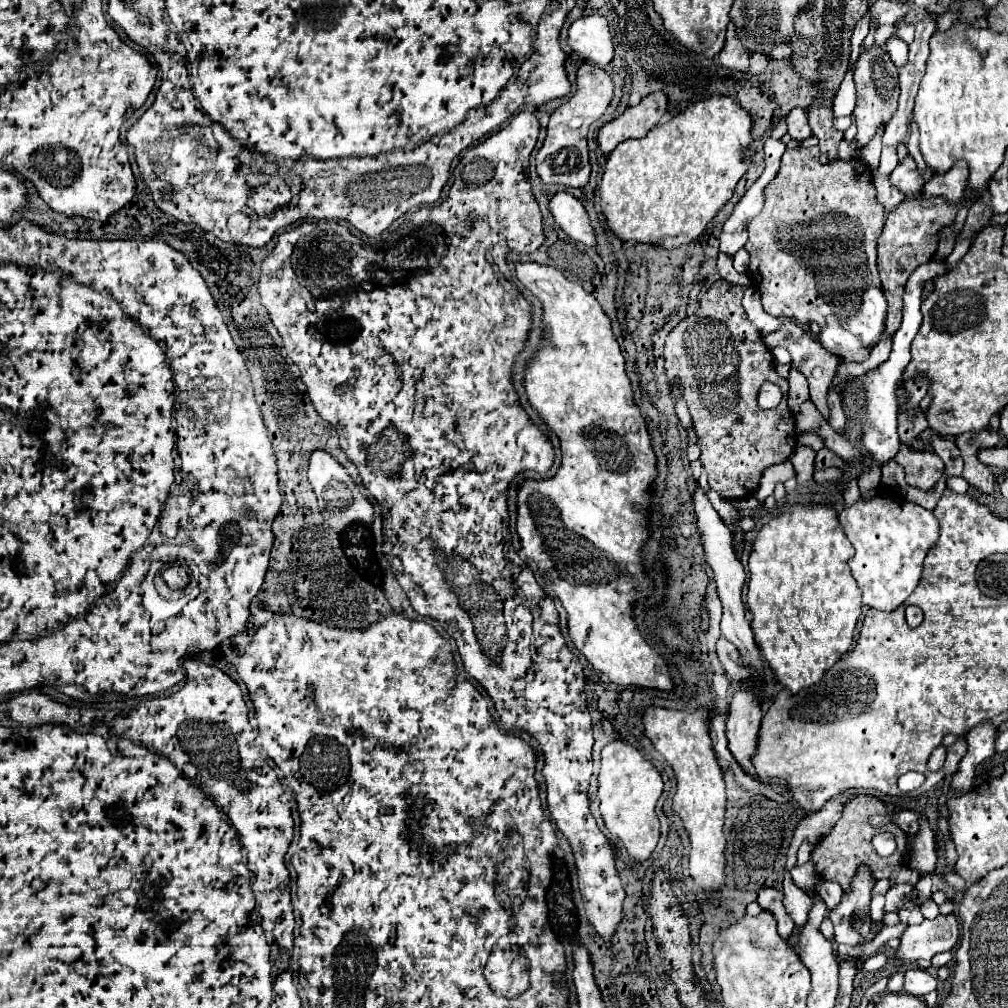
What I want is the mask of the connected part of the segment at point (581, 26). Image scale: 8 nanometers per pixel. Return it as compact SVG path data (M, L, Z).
M582 16L568 30L568 42L580 58L604 68L614 58L614 42L604 16Z

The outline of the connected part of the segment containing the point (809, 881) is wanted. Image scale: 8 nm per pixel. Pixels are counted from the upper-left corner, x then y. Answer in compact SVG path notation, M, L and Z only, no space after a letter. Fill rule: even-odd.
M806 862L802 866L794 866L790 870L790 874L792 874L794 884L798 888L804 888L804 890L806 888L814 888L818 884L818 880L820 880L820 876L818 876L818 872L816 872L816 868L814 868L812 862Z

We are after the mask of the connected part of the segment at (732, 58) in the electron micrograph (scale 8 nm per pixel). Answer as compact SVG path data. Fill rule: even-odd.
M734 22L728 24L728 32L726 32L726 44L722 48L722 52L718 54L718 62L728 68L728 70L748 70L748 56L750 52L740 44L738 36L736 36L736 26Z

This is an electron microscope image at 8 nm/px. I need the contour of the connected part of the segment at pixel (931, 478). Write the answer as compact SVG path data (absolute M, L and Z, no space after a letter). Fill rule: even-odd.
M900 444L896 462L904 468L908 486L918 490L932 490L938 478L944 474L944 462L934 452L916 452L908 444Z

